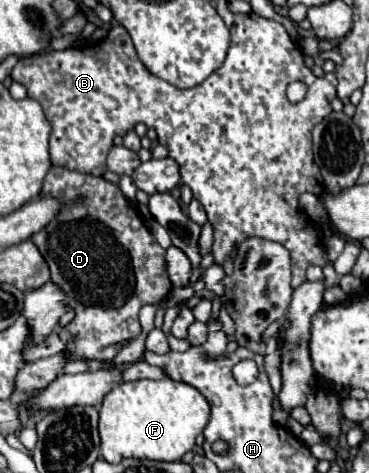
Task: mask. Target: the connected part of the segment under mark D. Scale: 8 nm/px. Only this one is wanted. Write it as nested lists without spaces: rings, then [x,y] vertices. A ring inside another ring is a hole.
[[[53,166],[45,176],[43,194],[45,192],[53,192],[53,196],[61,196],[61,200],[69,200],[69,196],[77,196],[77,192],[85,196],[85,204],[69,204],[69,208],[65,208],[65,212],[49,224],[49,228],[43,228],[37,236],[33,236],[33,242],[51,268],[51,282],[61,286],[61,290],[69,296],[71,308],[75,310],[75,320],[61,330],[61,340],[67,344],[65,352],[73,358],[85,356],[89,360],[111,360],[127,342],[141,334],[141,306],[163,302],[173,288],[165,272],[165,250],[157,244],[135,206],[123,196],[119,186],[103,178]]]

